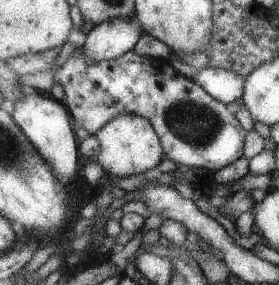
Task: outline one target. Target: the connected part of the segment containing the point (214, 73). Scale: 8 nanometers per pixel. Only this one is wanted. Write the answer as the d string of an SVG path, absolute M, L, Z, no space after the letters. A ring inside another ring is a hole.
M203 68L193 78L213 97L225 103L242 99L246 77L240 73L221 68Z

